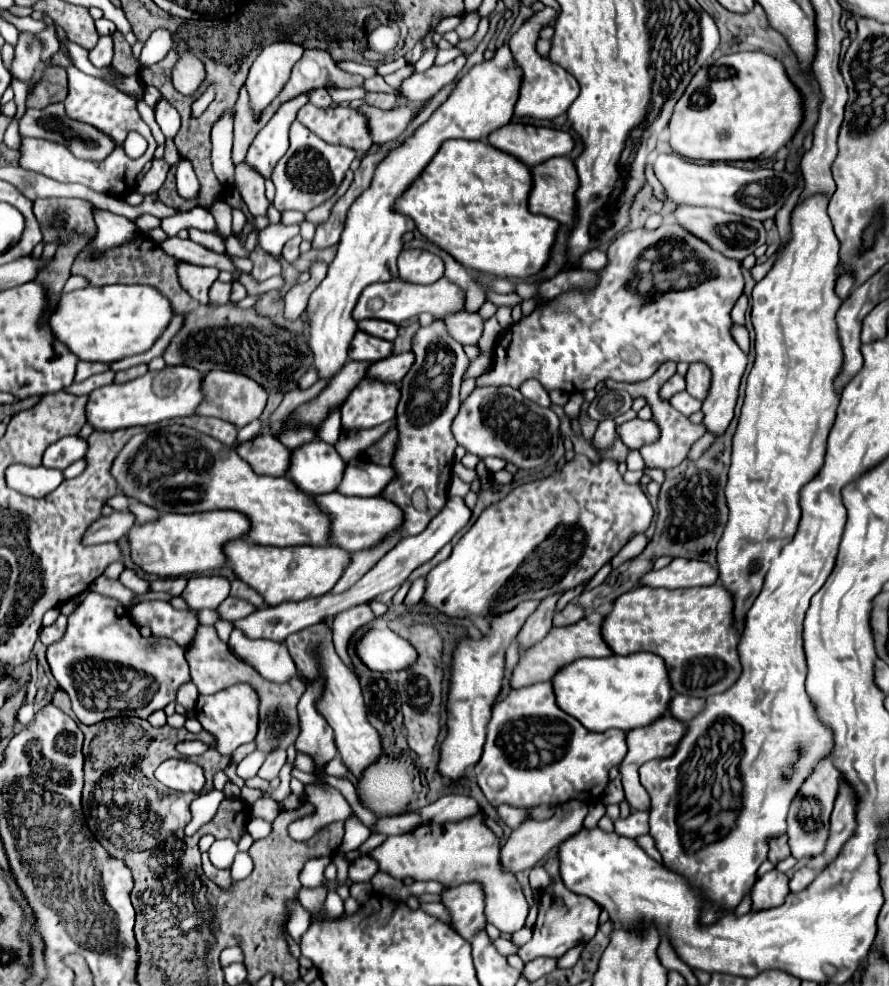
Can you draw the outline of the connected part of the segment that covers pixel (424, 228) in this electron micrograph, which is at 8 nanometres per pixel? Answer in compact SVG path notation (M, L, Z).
M447 140L421 176L397 202L399 212L411 216L423 236L449 252L465 268L493 274L499 278L529 278L539 274L555 244L559 222L543 214L529 212L529 192L533 188L531 170L515 156L487 144L473 140Z

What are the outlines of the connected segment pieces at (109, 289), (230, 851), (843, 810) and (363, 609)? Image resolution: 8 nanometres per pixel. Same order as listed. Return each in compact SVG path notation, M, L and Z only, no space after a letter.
M147 284L133 286L87 286L69 294L61 294L55 312L49 318L55 336L67 344L67 348L89 362L117 362L127 356L147 352L159 336L167 330L173 318L171 302Z
M229 838L215 840L213 846L209 848L209 858L219 868L229 868L233 864L235 854L237 854L237 842L229 840Z
M841 778L839 794L837 794L835 808L831 814L831 832L829 832L827 848L823 854L815 856L807 866L809 868L823 868L825 864L833 862L837 858L839 850L843 848L845 840L849 840L853 836L855 828L857 828L855 796L851 796L851 788L847 788L847 784L843 784L843 778Z
M361 604L361 606L355 606L351 610L343 610L341 614L335 616L335 622L333 622L333 644L335 644L335 652L339 654L339 658L347 664L347 668L351 668L351 672L355 672L353 668L353 662L347 654L347 646L349 646L349 640L353 638L353 634L369 624L373 620L373 612L367 604Z

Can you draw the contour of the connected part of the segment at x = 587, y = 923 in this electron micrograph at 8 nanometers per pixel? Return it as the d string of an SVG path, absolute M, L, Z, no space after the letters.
M553 856L547 860L545 870L551 876L551 884L543 888L541 892L541 902L539 902L539 916L537 916L537 924L533 928L533 938L521 946L521 950L517 952L525 962L535 960L539 956L553 956L559 958L563 956L567 950L571 950L573 946L577 946L579 942L591 940L597 932L599 926L599 914L601 914L601 906L597 902L593 902L587 896L579 896L573 894L565 888L561 876L559 876L559 858Z

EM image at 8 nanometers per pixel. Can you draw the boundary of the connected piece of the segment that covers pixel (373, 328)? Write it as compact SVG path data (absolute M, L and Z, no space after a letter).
M361 320L359 322L359 330L371 334L371 336L377 336L377 338L383 338L383 340L395 340L397 336L397 326L387 322L387 320Z

